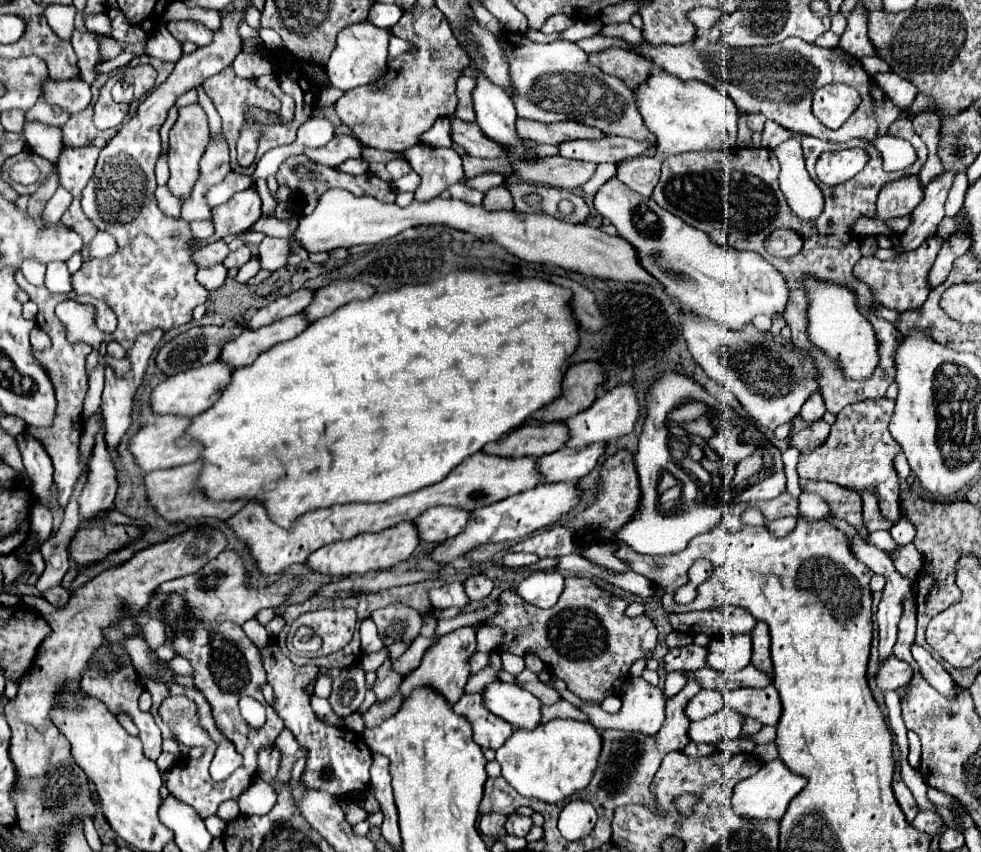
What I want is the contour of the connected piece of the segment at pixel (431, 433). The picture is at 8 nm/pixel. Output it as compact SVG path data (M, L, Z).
M453 270L431 284L401 286L397 290L375 294L367 300L353 300L337 308L337 312L313 322L297 338L263 352L251 366L237 368L231 386L225 388L215 406L193 418L191 428L179 444L197 440L205 446L201 454L203 470L199 476L199 488L205 490L207 498L233 500L245 496L251 500L263 500L269 516L283 528L289 528L297 516L315 508L347 502L383 502L415 492L443 480L467 456L519 428L533 412L545 408L551 400L555 400L555 396L559 396L559 380L563 380L563 372L569 368L571 352L579 346L579 322L573 314L571 300L571 290L549 280L483 270Z

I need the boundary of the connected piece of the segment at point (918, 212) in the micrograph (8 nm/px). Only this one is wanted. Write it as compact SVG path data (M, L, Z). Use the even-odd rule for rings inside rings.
M945 170L939 178L931 180L925 186L925 198L911 214L911 226L899 236L900 245L896 247L899 253L918 248L937 232L937 226L945 216L945 200L953 186L953 180L955 172Z

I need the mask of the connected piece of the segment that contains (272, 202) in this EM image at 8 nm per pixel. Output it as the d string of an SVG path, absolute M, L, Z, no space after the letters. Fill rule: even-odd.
M259 179L257 181L257 191L262 202L261 206L262 216L274 217L277 203L272 194L270 193L265 179Z

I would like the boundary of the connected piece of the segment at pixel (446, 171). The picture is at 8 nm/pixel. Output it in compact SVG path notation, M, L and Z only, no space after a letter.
M419 142L403 154L421 176L421 186L415 190L417 200L431 200L447 186L465 178L461 156L453 148L431 148Z

